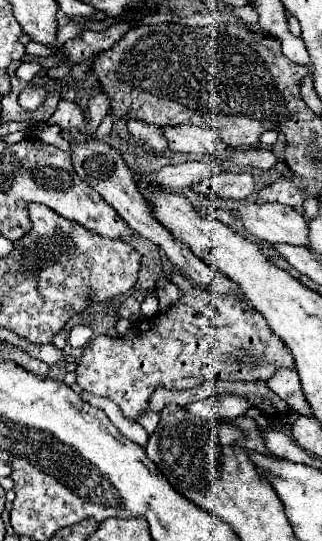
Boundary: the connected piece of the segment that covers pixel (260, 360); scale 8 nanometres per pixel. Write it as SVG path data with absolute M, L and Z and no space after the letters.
M178 269L168 279L180 289L182 297L164 313L134 321L124 337L100 335L92 339L76 367L76 383L94 395L116 401L128 419L138 419L156 387L190 389L206 381L268 381L280 369L294 369L294 357L282 339L268 327L266 319L244 303L240 293L218 293L208 287L192 285Z

